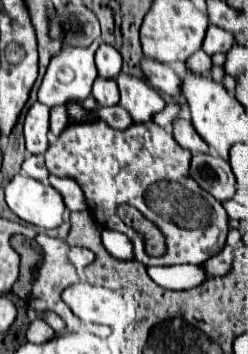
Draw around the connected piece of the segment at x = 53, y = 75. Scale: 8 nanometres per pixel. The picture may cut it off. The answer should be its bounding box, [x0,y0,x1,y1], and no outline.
[38,43,98,107]

